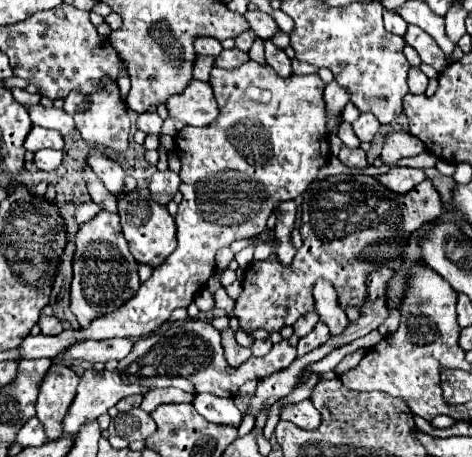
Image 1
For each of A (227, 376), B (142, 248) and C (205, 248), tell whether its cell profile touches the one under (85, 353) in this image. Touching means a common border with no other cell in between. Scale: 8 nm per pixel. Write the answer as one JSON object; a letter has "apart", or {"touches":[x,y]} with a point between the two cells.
{"A":{"touches":[128,352]},"B":"apart","C":{"touches":[94,339]}}

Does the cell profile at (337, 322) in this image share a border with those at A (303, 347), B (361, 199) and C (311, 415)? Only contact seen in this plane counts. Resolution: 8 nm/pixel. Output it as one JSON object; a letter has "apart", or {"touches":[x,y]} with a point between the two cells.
{"A":{"touches":[327,326]},"B":{"touches":[334,291]},"C":"apart"}

